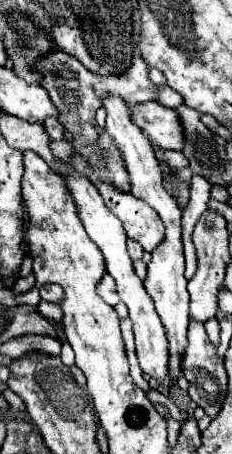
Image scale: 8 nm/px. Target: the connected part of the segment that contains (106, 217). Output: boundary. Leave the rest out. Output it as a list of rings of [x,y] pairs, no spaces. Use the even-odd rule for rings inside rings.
[[[62,173],[62,177],[66,179],[68,189],[70,189],[74,201],[76,201],[78,215],[80,215],[80,221],[82,221],[88,237],[98,245],[98,249],[104,255],[106,273],[114,277],[116,287],[118,287],[118,295],[126,303],[126,307],[130,311],[132,329],[134,329],[134,337],[136,337],[136,355],[138,355],[140,369],[144,373],[148,373],[150,377],[162,381],[168,375],[168,341],[166,341],[166,331],[164,331],[164,327],[160,323],[158,313],[154,311],[152,297],[148,297],[148,293],[146,293],[146,289],[142,285],[142,279],[136,275],[136,271],[132,267],[132,259],[130,259],[128,249],[126,249],[128,237],[124,233],[122,221],[104,205],[104,199],[100,197],[98,189],[94,189],[94,185],[84,175],[80,175],[80,173],[64,175]],[[72,177],[78,177],[78,179],[72,179]]]

